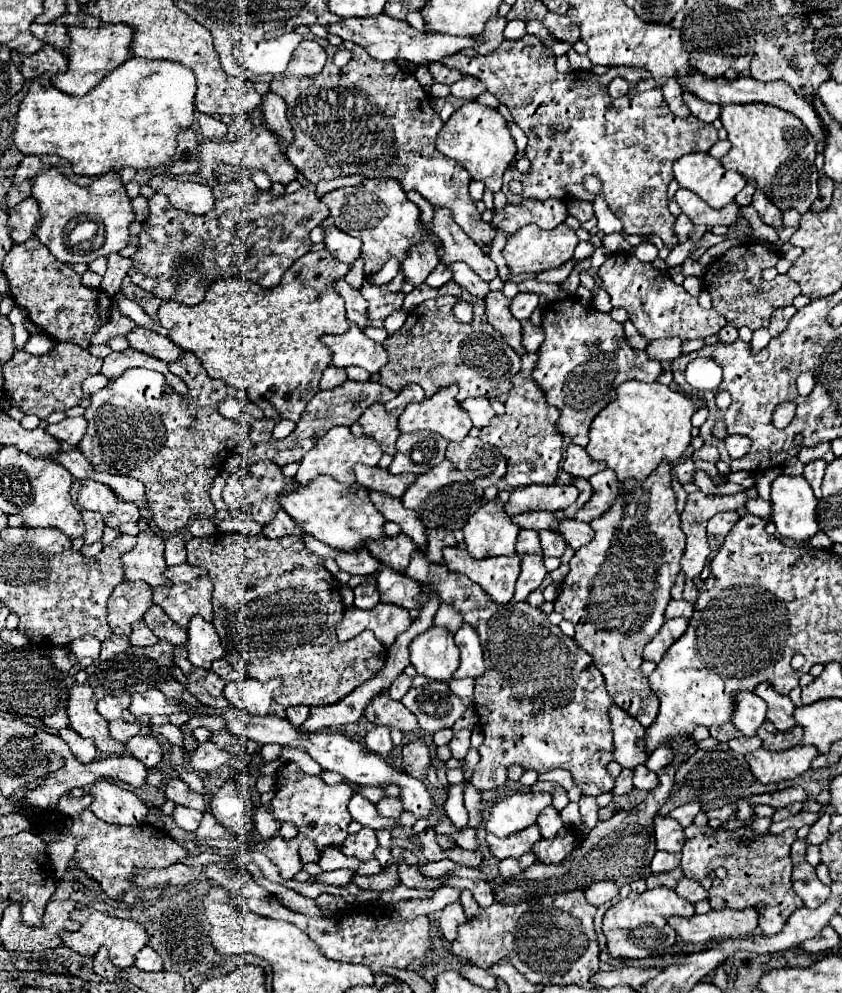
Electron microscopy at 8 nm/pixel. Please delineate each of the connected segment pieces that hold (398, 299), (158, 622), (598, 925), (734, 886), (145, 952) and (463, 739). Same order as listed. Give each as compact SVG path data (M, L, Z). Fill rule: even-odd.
M370 278L364 280L360 292L368 300L368 320L384 320L388 314L402 308L402 292L384 292L384 286L372 284Z
M152 606L146 614L144 614L144 622L146 626L160 638L160 640L168 640L174 646L184 646L186 644L186 630L180 628L178 624L174 624L160 606Z
M616 897L616 898L612 899L610 902L605 903L597 908L597 911L596 911L596 914L594 917L594 927L595 927L595 931L597 933L602 931L602 922L603 922L603 918L604 918L606 911L612 905L616 904L618 901L619 901L619 897Z
M742 826L734 832L720 830L714 836L698 834L692 840L686 840L682 848L680 868L686 878L702 882L710 870L724 866L728 870L728 878L722 880L720 886L708 890L708 900L714 910L720 908L752 908L758 902L766 902L766 910L760 914L760 930L764 936L778 934L790 914L804 906L802 898L794 898L792 890L792 860L790 860L790 846L796 840L796 830L786 830L784 834L754 834L750 828Z
M144 946L138 954L136 954L136 966L144 972L158 972L162 970L162 958L158 956L158 952L154 952L150 946Z
M458 730L458 732L454 732L454 738L450 740L448 748L450 748L450 752L452 752L452 756L456 760L464 760L466 754L468 754L468 750L470 750L470 730Z

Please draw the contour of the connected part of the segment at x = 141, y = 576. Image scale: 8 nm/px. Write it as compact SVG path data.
M144 520L138 522L138 530L136 546L120 558L124 580L142 580L152 588L168 586L170 582L164 576L164 540L156 536Z

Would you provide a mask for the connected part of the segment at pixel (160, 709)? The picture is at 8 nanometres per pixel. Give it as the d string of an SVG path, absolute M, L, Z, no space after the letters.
M148 690L144 694L132 694L132 704L128 710L134 716L142 716L142 714L154 716L154 714L174 714L188 708L180 706L174 700L168 700L160 690Z

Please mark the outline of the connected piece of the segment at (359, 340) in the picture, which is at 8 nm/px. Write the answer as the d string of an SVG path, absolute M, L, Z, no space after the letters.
M350 322L346 334L324 336L320 338L320 342L332 350L332 364L338 368L360 366L374 374L388 362L388 352L384 344L370 340L354 322Z

